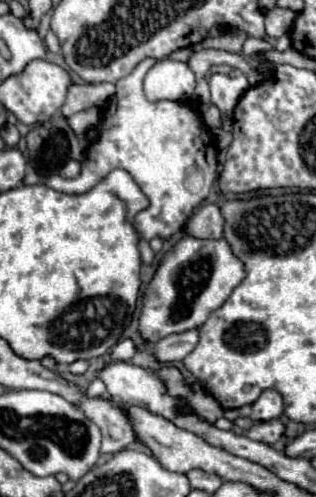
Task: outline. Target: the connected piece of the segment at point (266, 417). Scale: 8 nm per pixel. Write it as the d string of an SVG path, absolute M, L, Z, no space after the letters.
M266 389L262 391L262 395L258 397L258 401L254 401L252 405L252 419L254 421L270 421L270 419L278 419L284 411L284 403L282 403L282 395L278 391Z

